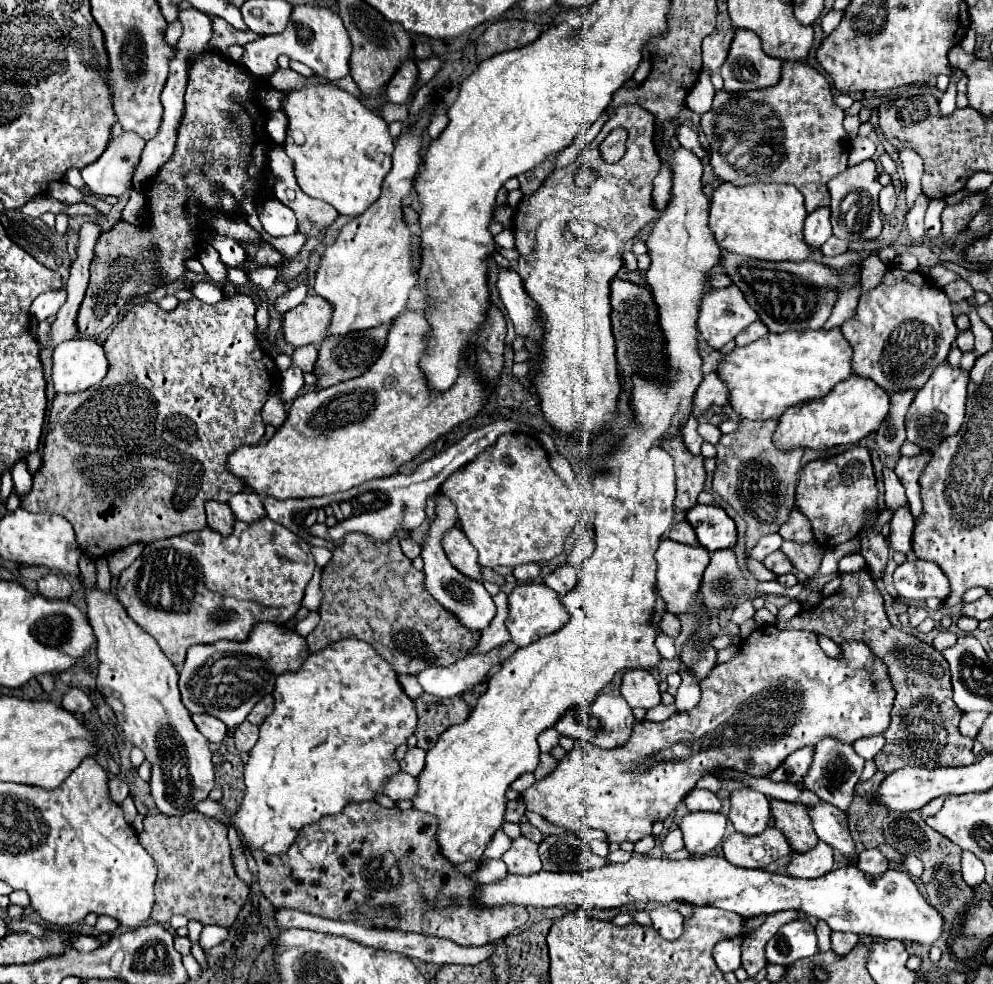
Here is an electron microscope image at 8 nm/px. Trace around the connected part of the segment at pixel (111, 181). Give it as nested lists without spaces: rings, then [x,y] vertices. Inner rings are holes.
[[[123,132],[119,140],[107,146],[99,160],[81,170],[85,184],[95,192],[95,196],[121,196],[127,188],[131,188],[135,160],[139,160],[143,146],[145,140],[131,136],[131,132]]]

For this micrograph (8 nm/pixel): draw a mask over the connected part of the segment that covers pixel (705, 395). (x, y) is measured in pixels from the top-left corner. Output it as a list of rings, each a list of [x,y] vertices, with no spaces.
[[[711,372],[703,378],[703,382],[695,394],[693,416],[701,416],[701,412],[707,410],[711,404],[717,404],[717,406],[729,404],[729,388],[721,380],[719,372]]]

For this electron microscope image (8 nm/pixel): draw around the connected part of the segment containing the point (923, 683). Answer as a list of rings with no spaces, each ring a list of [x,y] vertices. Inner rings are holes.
[[[865,568],[851,574],[841,574],[841,578],[843,584],[837,594],[823,598],[811,610],[803,610],[791,622],[775,620],[775,626],[795,630],[809,628],[831,638],[835,644],[863,640],[873,648],[875,656],[887,664],[897,696],[891,710],[891,726],[883,734],[885,746],[875,756],[877,770],[889,776],[909,766],[939,768],[975,762],[973,738],[967,738],[959,732],[959,720],[963,712],[953,702],[951,672],[943,654],[933,646],[921,642],[917,636],[891,626],[883,608],[883,598]]]

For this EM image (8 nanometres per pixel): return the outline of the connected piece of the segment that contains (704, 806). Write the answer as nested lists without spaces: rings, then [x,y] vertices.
[[[691,790],[685,798],[689,812],[717,812],[721,810],[719,798],[711,790]]]

